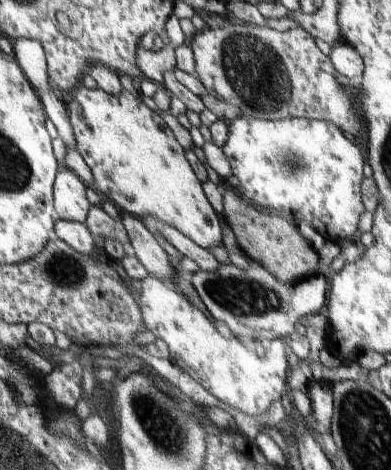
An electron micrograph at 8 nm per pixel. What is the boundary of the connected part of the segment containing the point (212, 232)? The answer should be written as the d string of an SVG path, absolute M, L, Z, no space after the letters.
M80 83L73 89L71 99L65 105L76 148L93 174L92 188L101 193L104 199L140 220L153 217L159 223L175 227L182 235L189 237L193 243L207 251L223 245L218 213L207 200L200 180L185 157L185 150L163 121L160 112L154 109L149 101L140 94L133 95L125 89L119 95L109 95L99 87L87 89Z

